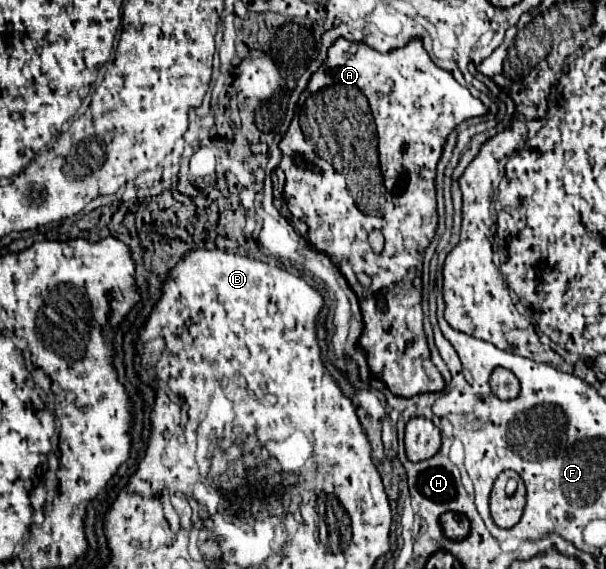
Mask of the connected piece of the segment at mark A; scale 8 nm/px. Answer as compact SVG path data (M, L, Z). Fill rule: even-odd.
M337 39L337 43L329 49L325 65L311 77L307 91L300 95L297 106L303 109L291 121L287 135L279 143L283 151L283 161L279 167L285 167L283 171L287 171L283 203L287 205L291 217L297 217L309 225L309 243L339 263L341 273L357 293L365 325L359 343L367 353L373 375L377 375L391 389L391 393L403 397L443 391L445 381L431 363L421 311L423 251L429 247L437 229L433 179L447 135L461 121L485 115L485 105L475 99L467 87L459 85L449 71L437 67L423 49L421 41L411 41L403 49L391 53L377 53L365 43ZM373 227L379 227L385 237L385 249L379 255L367 241ZM357 273L369 275L371 285L363 287L357 281Z

